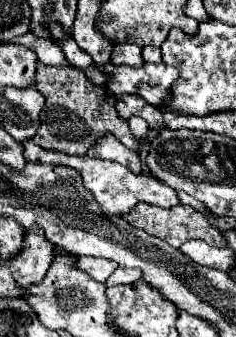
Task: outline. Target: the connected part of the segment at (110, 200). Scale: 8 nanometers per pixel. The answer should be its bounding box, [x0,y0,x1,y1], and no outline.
[23,139,179,215]

